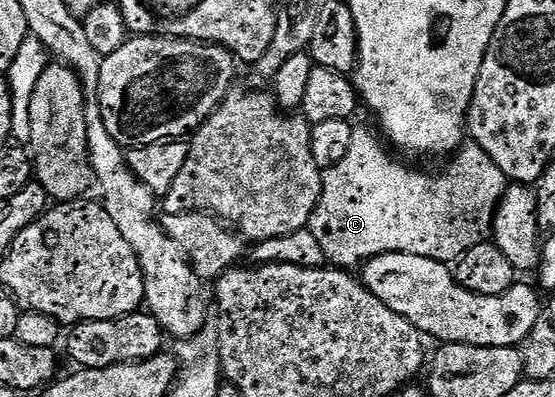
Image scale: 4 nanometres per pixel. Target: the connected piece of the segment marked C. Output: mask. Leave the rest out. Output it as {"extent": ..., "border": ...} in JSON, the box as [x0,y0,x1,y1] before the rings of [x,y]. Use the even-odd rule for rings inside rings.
{"extent":[306,128,510,268],"border":[[[360,128],[353,129],[350,152],[346,152],[338,164],[323,171],[320,199],[306,230],[312,233],[317,248],[324,253],[325,263],[336,268],[356,268],[379,254],[409,254],[452,264],[489,237],[496,204],[502,200],[510,183],[502,168],[498,168],[498,164],[494,164],[494,160],[482,152],[479,144],[465,141],[455,151],[451,159],[453,162],[441,174],[427,174],[424,170],[411,170],[406,163],[391,158],[388,155],[389,147],[373,134]]]}

